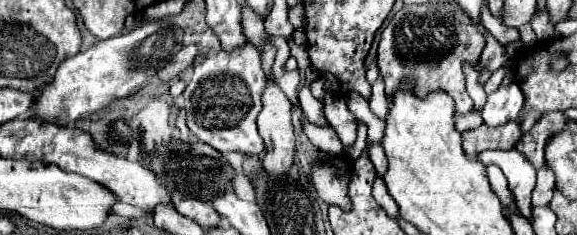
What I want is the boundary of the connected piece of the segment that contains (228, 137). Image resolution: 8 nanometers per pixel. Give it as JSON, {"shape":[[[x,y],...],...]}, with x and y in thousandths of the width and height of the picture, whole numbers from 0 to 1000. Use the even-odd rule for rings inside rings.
{"shape":[[[437,183],[412,217],[364,234],[333,294],[329,353],[315,396],[326,549],[378,643],[412,643],[437,668],[458,651],[458,609],[444,549],[444,498],[454,464],[451,421],[461,353],[464,336],[454,302],[447,209]]]}

